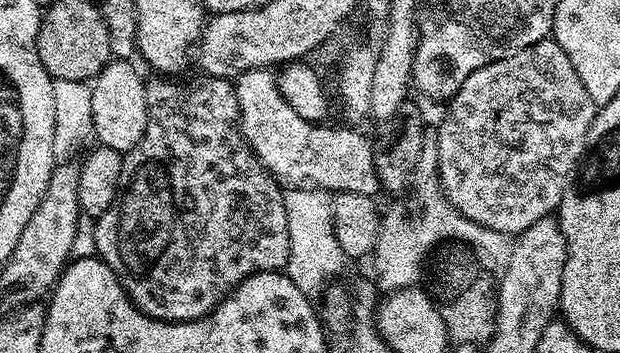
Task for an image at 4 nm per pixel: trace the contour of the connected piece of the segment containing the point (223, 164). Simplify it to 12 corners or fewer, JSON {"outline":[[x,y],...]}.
{"outline":[[153,77],[96,254],[143,314],[289,261],[230,80]]}

